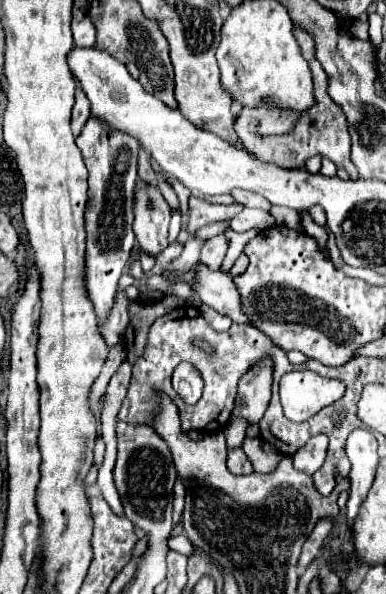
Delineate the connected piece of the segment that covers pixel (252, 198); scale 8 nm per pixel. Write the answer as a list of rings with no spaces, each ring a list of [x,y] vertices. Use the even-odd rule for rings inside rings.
[[[233,190],[231,196],[235,198],[235,202],[247,206],[247,208],[261,208],[261,210],[269,210],[269,202],[259,196],[259,194],[251,194],[251,192],[245,192],[245,190]]]

